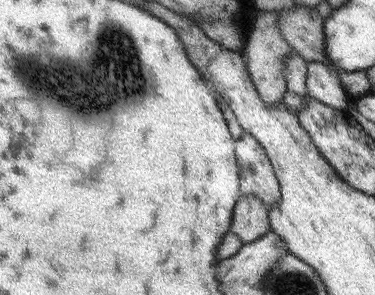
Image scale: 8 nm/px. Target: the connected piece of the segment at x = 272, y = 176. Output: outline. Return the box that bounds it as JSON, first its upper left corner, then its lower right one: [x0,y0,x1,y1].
[235,131,281,208]

